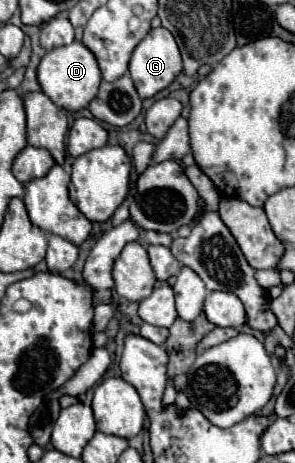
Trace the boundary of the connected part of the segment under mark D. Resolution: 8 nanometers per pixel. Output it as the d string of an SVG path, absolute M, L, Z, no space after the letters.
M74 41L70 45L56 47L42 57L38 65L38 81L42 85L42 91L54 101L54 105L66 111L80 111L88 107L90 99L94 99L94 95L98 93L102 75L94 53L82 41Z

